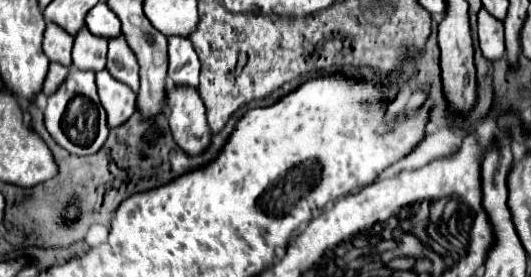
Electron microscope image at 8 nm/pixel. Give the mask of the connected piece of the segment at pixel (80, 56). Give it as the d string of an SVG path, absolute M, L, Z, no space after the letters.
M83 27L75 35L73 45L73 67L81 71L101 71L107 61L107 39L93 35Z

